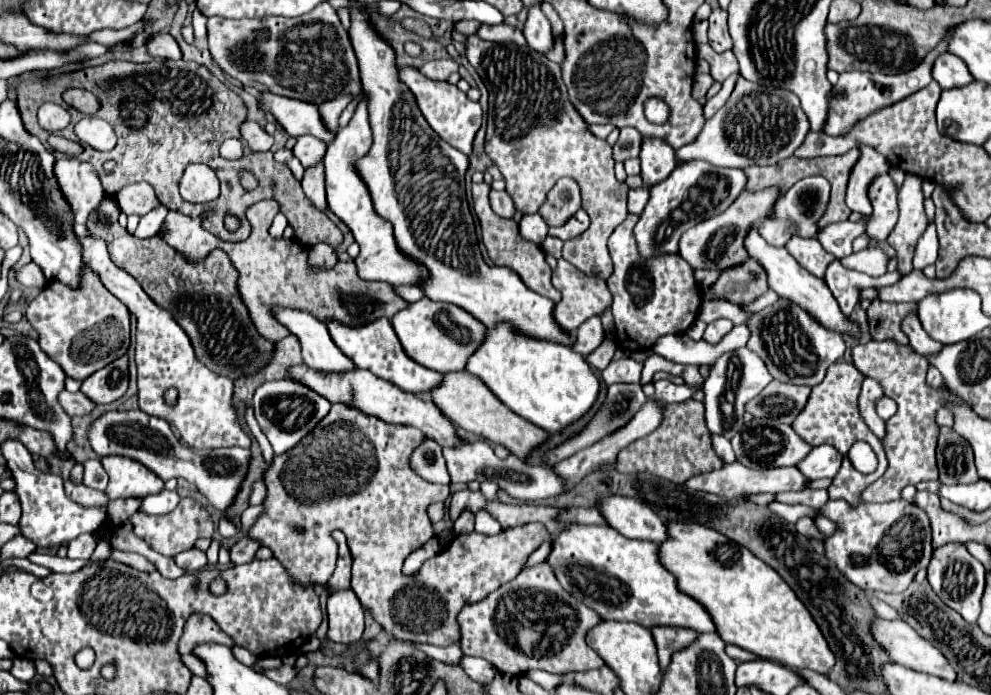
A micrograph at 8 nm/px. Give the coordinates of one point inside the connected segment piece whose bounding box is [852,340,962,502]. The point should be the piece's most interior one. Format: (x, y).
(912, 433)

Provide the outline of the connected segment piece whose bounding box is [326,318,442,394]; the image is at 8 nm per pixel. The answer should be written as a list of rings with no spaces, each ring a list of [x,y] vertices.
[[[378,318],[376,322],[370,322],[366,326],[346,326],[336,320],[326,320],[326,326],[328,326],[328,332],[330,332],[334,344],[342,350],[344,356],[348,356],[354,362],[356,368],[370,370],[378,378],[388,380],[406,392],[412,392],[412,394],[428,392],[434,386],[438,386],[442,380],[442,374],[416,364],[412,358],[408,358],[404,354],[388,318]]]

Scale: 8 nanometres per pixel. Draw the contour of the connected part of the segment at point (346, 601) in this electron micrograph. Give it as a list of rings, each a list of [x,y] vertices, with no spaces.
[[[352,590],[336,592],[328,598],[328,640],[354,644],[364,632],[364,610]]]

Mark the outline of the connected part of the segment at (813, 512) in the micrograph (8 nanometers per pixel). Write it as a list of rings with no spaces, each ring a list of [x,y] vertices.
[[[772,502],[772,504],[768,504],[768,508],[774,510],[776,514],[780,514],[782,518],[786,518],[788,522],[796,522],[796,520],[800,520],[804,516],[808,516],[808,518],[820,516],[816,508],[808,508],[808,506],[800,506],[800,504],[788,506],[788,504],[782,504],[782,502]]]

